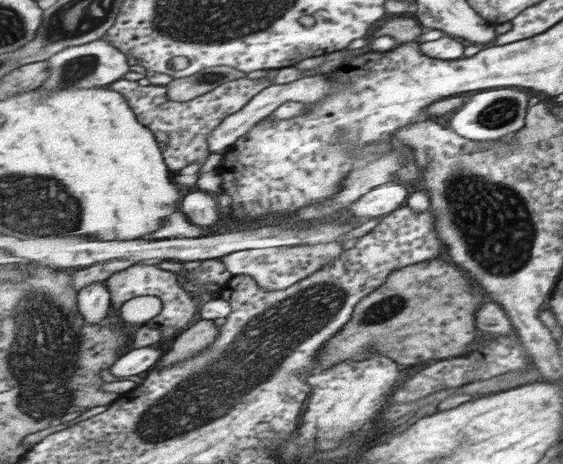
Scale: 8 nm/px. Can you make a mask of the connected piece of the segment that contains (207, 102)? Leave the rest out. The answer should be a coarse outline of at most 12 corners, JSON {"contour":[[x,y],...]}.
{"contour":[[238,78],[188,102],[119,79],[174,173],[206,164],[210,134],[272,80]]}

